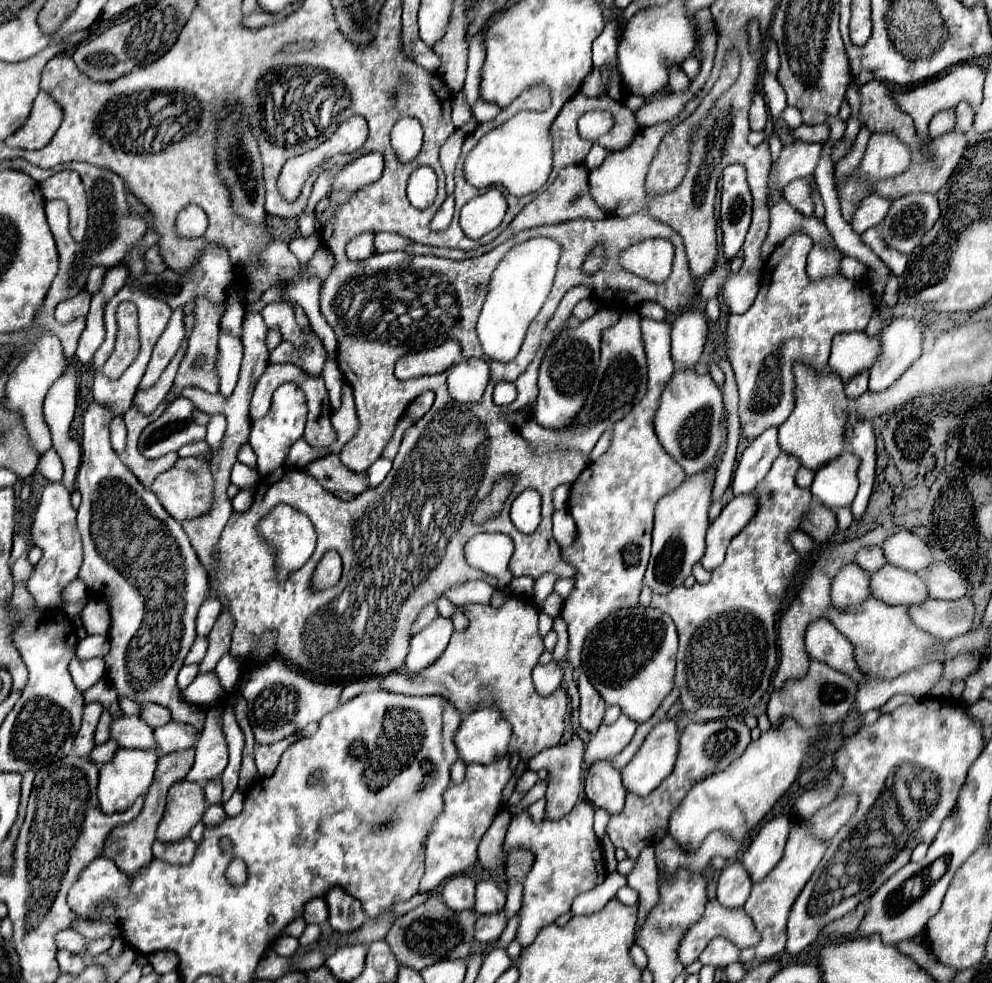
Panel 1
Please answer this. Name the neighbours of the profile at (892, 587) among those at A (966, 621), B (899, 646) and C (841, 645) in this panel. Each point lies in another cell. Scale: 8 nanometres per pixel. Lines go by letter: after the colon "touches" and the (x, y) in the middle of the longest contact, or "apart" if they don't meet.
A: touches (917, 602)
B: touches (887, 602)
C: apart

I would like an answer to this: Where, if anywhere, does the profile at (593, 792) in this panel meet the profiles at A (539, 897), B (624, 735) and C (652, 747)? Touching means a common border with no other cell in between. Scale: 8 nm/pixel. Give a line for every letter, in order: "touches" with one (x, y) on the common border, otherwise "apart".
A: touches (591, 803)
B: touches (596, 760)
C: touches (622, 781)

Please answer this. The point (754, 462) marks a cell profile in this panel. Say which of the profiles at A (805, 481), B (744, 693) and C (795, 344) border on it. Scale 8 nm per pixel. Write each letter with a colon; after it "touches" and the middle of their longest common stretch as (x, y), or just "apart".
A: apart
B: touches (767, 472)
C: touches (764, 431)

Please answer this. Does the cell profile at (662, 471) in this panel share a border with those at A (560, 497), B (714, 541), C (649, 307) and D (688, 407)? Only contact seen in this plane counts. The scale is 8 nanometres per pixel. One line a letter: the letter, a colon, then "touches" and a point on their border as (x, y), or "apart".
A: touches (568, 495)
B: apart
C: touches (652, 318)
D: touches (656, 434)

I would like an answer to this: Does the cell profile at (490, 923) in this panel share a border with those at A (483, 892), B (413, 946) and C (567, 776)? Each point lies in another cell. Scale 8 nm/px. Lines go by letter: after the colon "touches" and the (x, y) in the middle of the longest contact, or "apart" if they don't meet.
A: touches (490, 912)
B: touches (474, 927)
C: apart

